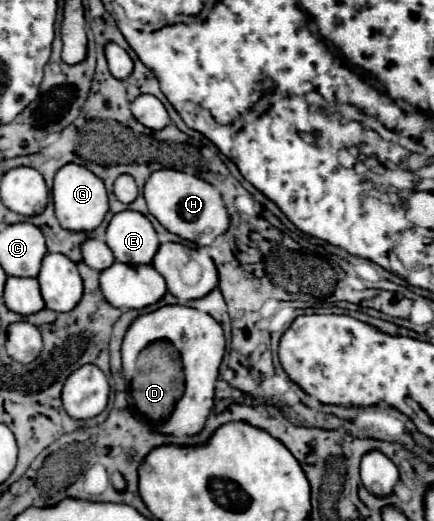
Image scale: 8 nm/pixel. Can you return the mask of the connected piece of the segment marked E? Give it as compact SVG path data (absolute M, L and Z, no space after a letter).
M122 211L116 213L106 229L106 245L112 249L116 261L120 263L128 263L128 265L150 265L160 243L158 243L158 235L152 227L152 223L138 211Z

